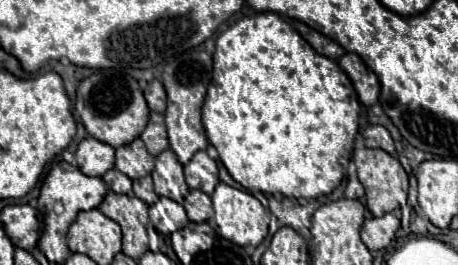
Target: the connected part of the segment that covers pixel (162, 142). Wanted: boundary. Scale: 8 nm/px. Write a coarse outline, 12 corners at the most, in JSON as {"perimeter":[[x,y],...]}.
{"perimeter":[[150,113],[140,139],[152,157],[166,151],[164,115]]}

